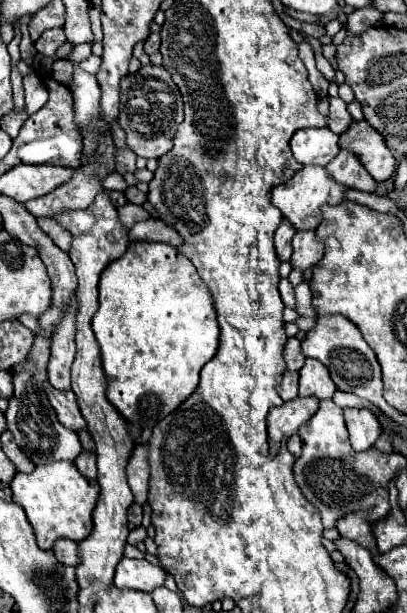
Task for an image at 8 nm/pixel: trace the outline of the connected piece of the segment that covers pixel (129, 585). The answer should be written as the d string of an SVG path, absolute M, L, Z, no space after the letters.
M124 557L114 575L114 585L120 589L138 589L150 593L152 589L164 585L166 571L158 565L148 563L146 559L128 559Z

